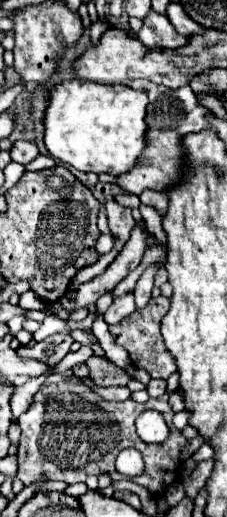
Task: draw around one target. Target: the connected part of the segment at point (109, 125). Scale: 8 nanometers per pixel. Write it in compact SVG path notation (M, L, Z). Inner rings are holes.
M68 80L68 82L54 84L48 88L48 106L44 112L44 144L50 156L76 170L108 172L114 176L128 172L136 164L138 156L146 146L144 140L146 104L148 104L148 96L144 92L122 84L118 84L118 90L112 84L98 84L88 80Z

